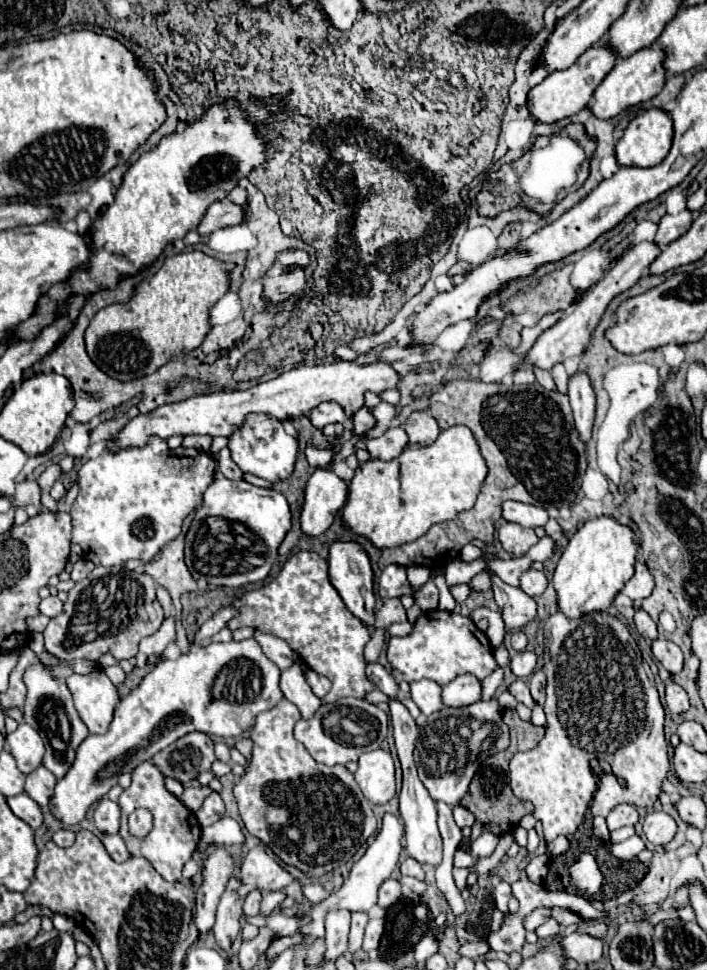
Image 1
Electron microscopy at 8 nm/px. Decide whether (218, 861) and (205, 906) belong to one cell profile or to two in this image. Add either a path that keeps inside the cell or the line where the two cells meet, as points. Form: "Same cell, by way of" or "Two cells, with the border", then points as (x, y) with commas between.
Same cell, by way of (213, 884)

